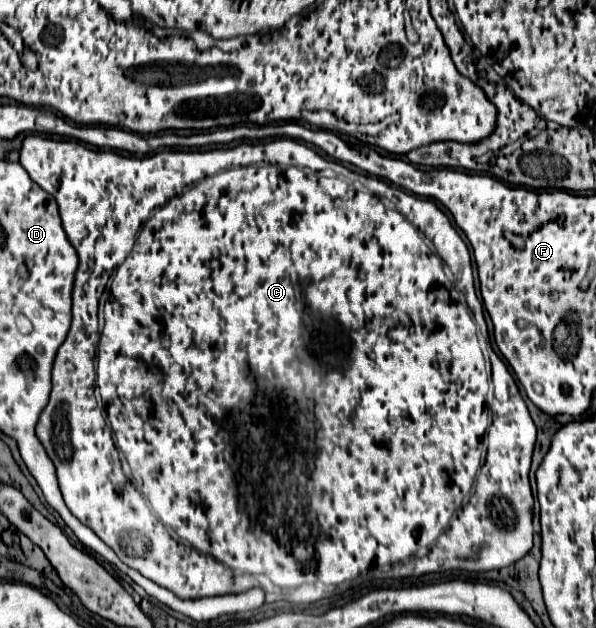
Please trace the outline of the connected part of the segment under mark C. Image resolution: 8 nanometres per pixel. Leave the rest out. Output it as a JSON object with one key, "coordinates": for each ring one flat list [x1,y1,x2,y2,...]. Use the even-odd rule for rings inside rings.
{"coordinates":[[30,134,22,142,20,164,26,168,30,178,44,192,48,192,50,196,56,198,60,218,62,218,62,226,66,230,70,244,76,248,76,254,78,254,78,268,76,268,74,288,72,288,72,300,74,300,72,302,72,328,70,328,64,344,58,348,58,354,56,354,56,360,54,360,54,370,52,370,52,384,54,384,52,394,50,394,50,402,46,404,46,408,40,414,40,420,38,420,38,426,36,426,36,436,42,442,46,454,54,460,56,478,58,478,64,502,70,508,70,512,82,524,92,528,94,534,104,544,108,544,124,564,128,564,130,568,136,568,142,576,158,582,158,586,168,588,170,592,174,592,180,598,192,600,192,598,204,598,204,596,234,594,234,592,242,592,242,590,248,590,248,588,260,587,265,592,265,602,271,604,273,602,268,602,268,592,292,590,292,588,300,588,304,584,322,582,326,586,332,586,334,588,333,596,343,593,354,585,354,580,362,582,364,578,360,578,360,574,372,576,372,578,402,578,410,577,412,574,422,576,422,574,446,572,446,570,486,572,486,570,506,568,506,566,514,564,516,560,524,558,530,552,532,536,534,536,534,528,532,528,534,498,532,490,530,490,530,482,528,482,528,472,530,472,530,462,532,462,534,442,536,442,536,426,530,418,526,402,520,396,512,374,508,372,503,360,500,357,498,358,497,354,493,354,487,324,484,314,482,314,482,304,476,298,476,290,474,290,472,262,470,262,468,246,464,244,460,234,452,228,448,216,432,200,418,198,414,194,400,190,400,188,392,188,383,179,359,174,346,168,340,162,326,160,316,150,291,138,274,138,268,144,240,144,240,146,234,146,234,148,214,148,214,150,200,150,200,152,158,152,158,154,146,156,146,158,134,158,134,156,130,158,130,156,122,156,122,154,116,154,116,152,110,152,110,150,108,152,94,152,94,150,88,150,86,146,82,146,78,142,70,142,70,140,52,140,52,138,44,138,44,136,38,136,38,134],[382,198,390,200,394,204,394,208,384,206],[110,278,112,278,110,299,106,302,104,330,100,334,98,332,98,302,100,302,100,296,102,296],[482,353,484,356,496,355,496,358,490,358,491,380,494,384,494,388,490,392,490,404,488,404,488,374,486,374,486,368,484,368],[170,530,174,530,182,540,188,540,188,544,182,544,176,538,172,538]]}

